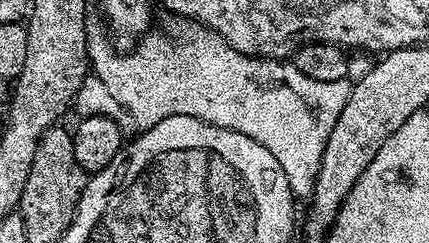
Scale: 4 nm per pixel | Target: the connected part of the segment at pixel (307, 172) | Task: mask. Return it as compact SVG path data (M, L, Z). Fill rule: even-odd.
M178 19L175 22L174 37L170 33L150 31L129 51L116 51L101 24L87 24L90 71L74 99L73 108L79 109L82 117L104 115L112 119L126 135L148 131L156 127L160 119L168 119L172 115L192 115L204 123L212 123L228 131L240 131L240 135L256 139L256 143L268 147L268 151L276 155L295 198L309 198L320 171L320 159L324 155L328 135L332 135L332 127L336 127L336 119L340 119L340 111L344 111L344 103L348 103L350 98L351 82L320 83L320 79L308 79L308 75L300 72L293 63L249 57L236 51L219 33L206 25L199 25L197 21Z

